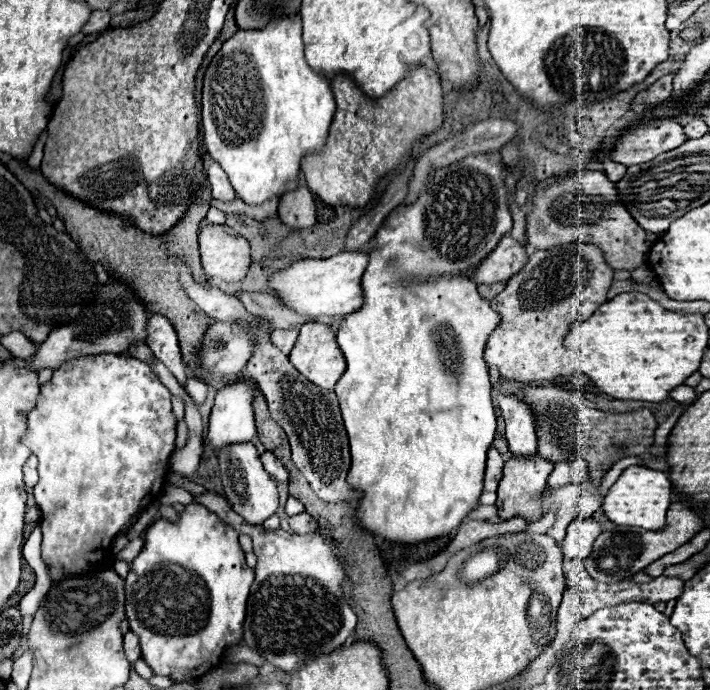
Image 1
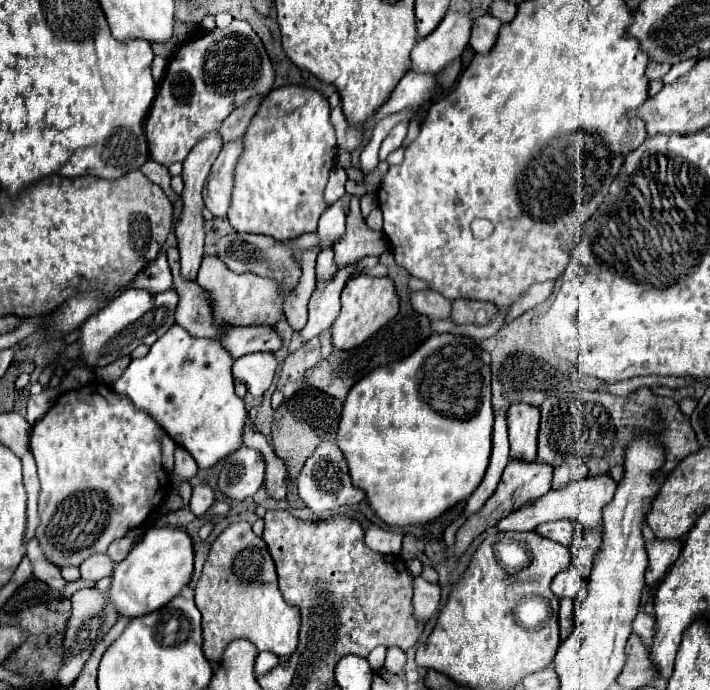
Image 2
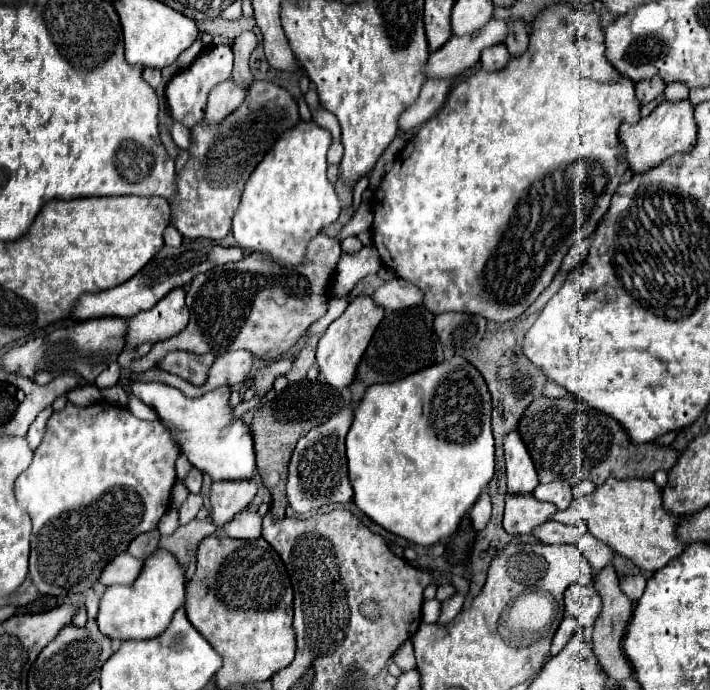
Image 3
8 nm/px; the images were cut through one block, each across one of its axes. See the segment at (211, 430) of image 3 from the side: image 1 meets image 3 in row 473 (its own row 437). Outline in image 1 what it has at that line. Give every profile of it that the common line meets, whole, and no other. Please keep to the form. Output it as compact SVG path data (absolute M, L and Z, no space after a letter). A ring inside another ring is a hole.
M236 382L218 390L216 402L210 414L208 446L206 452L220 452L224 446L252 442L256 436L254 412L252 412L254 388L250 382Z

